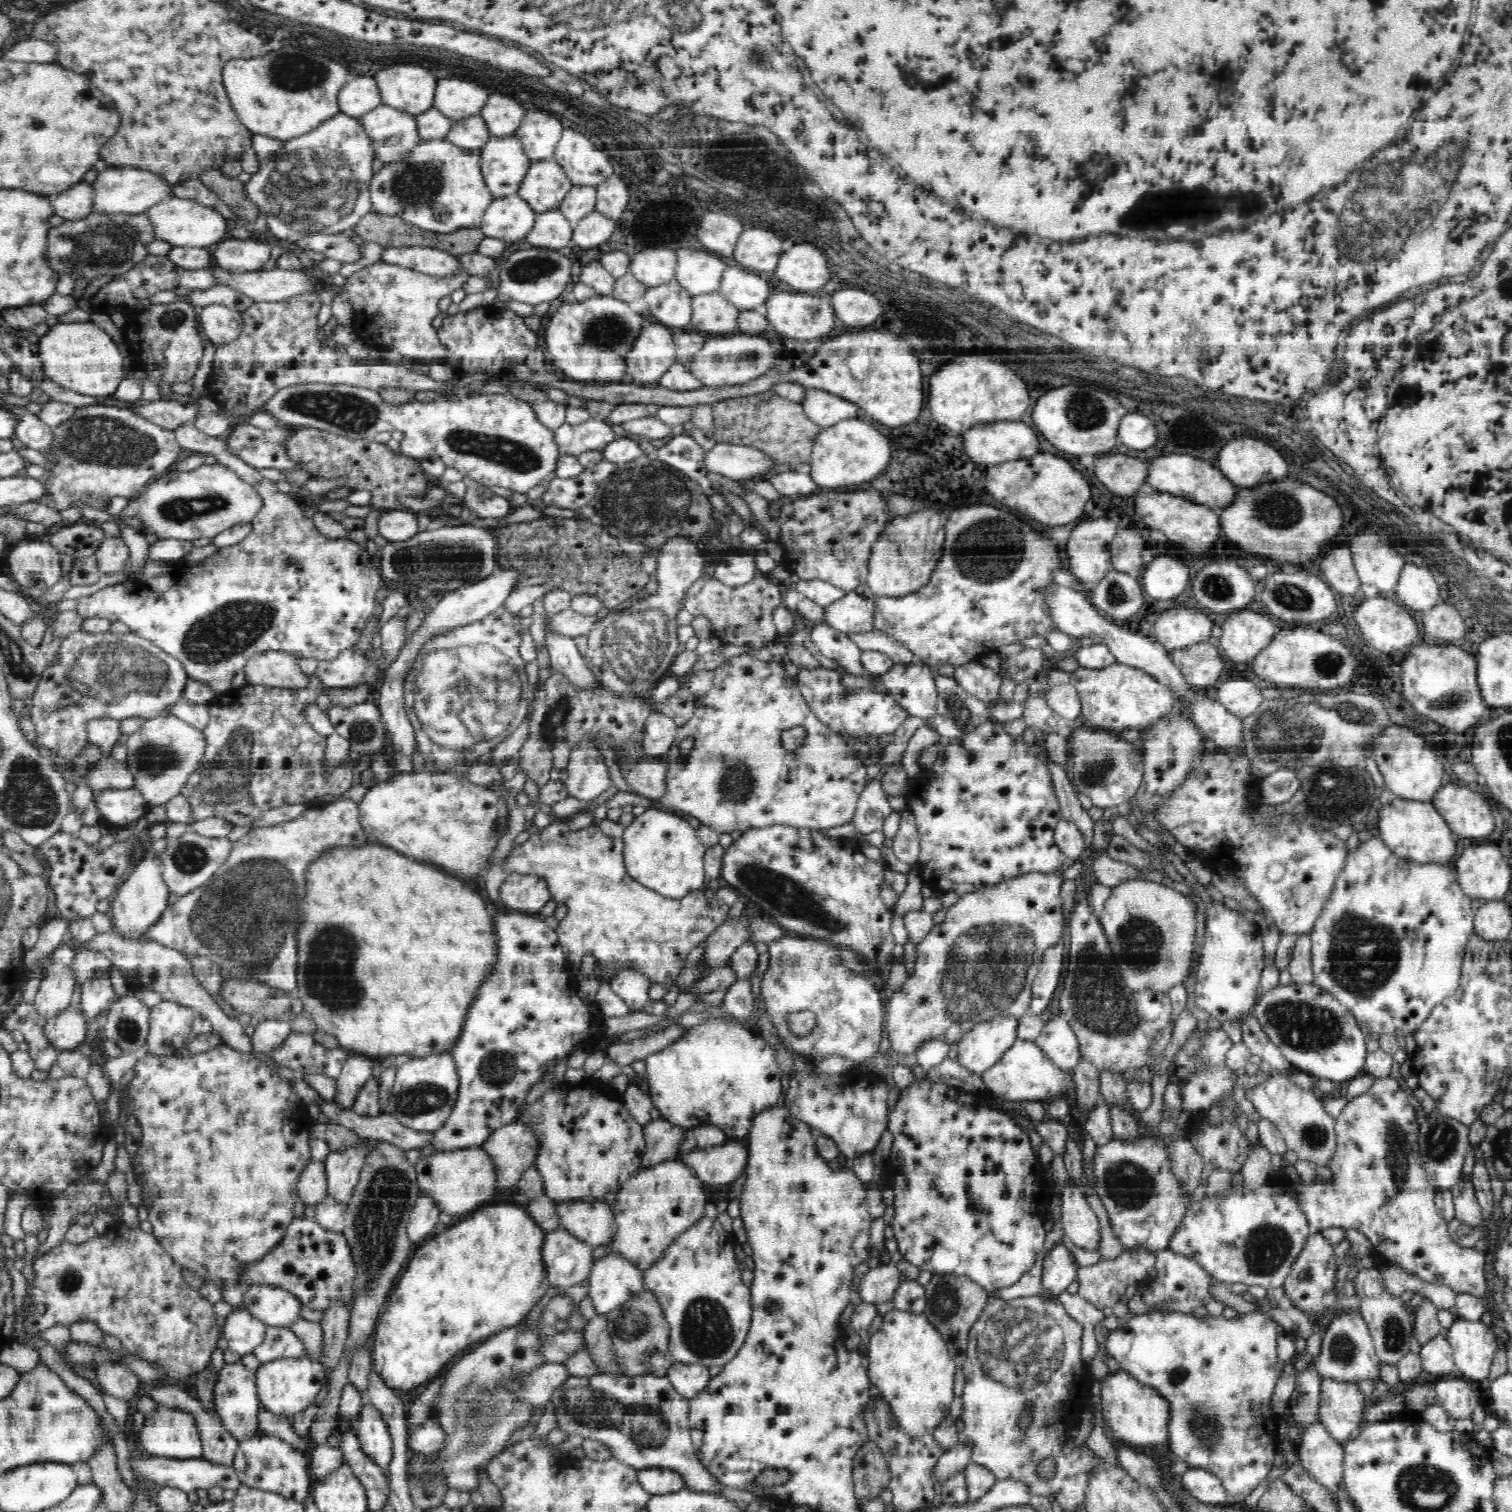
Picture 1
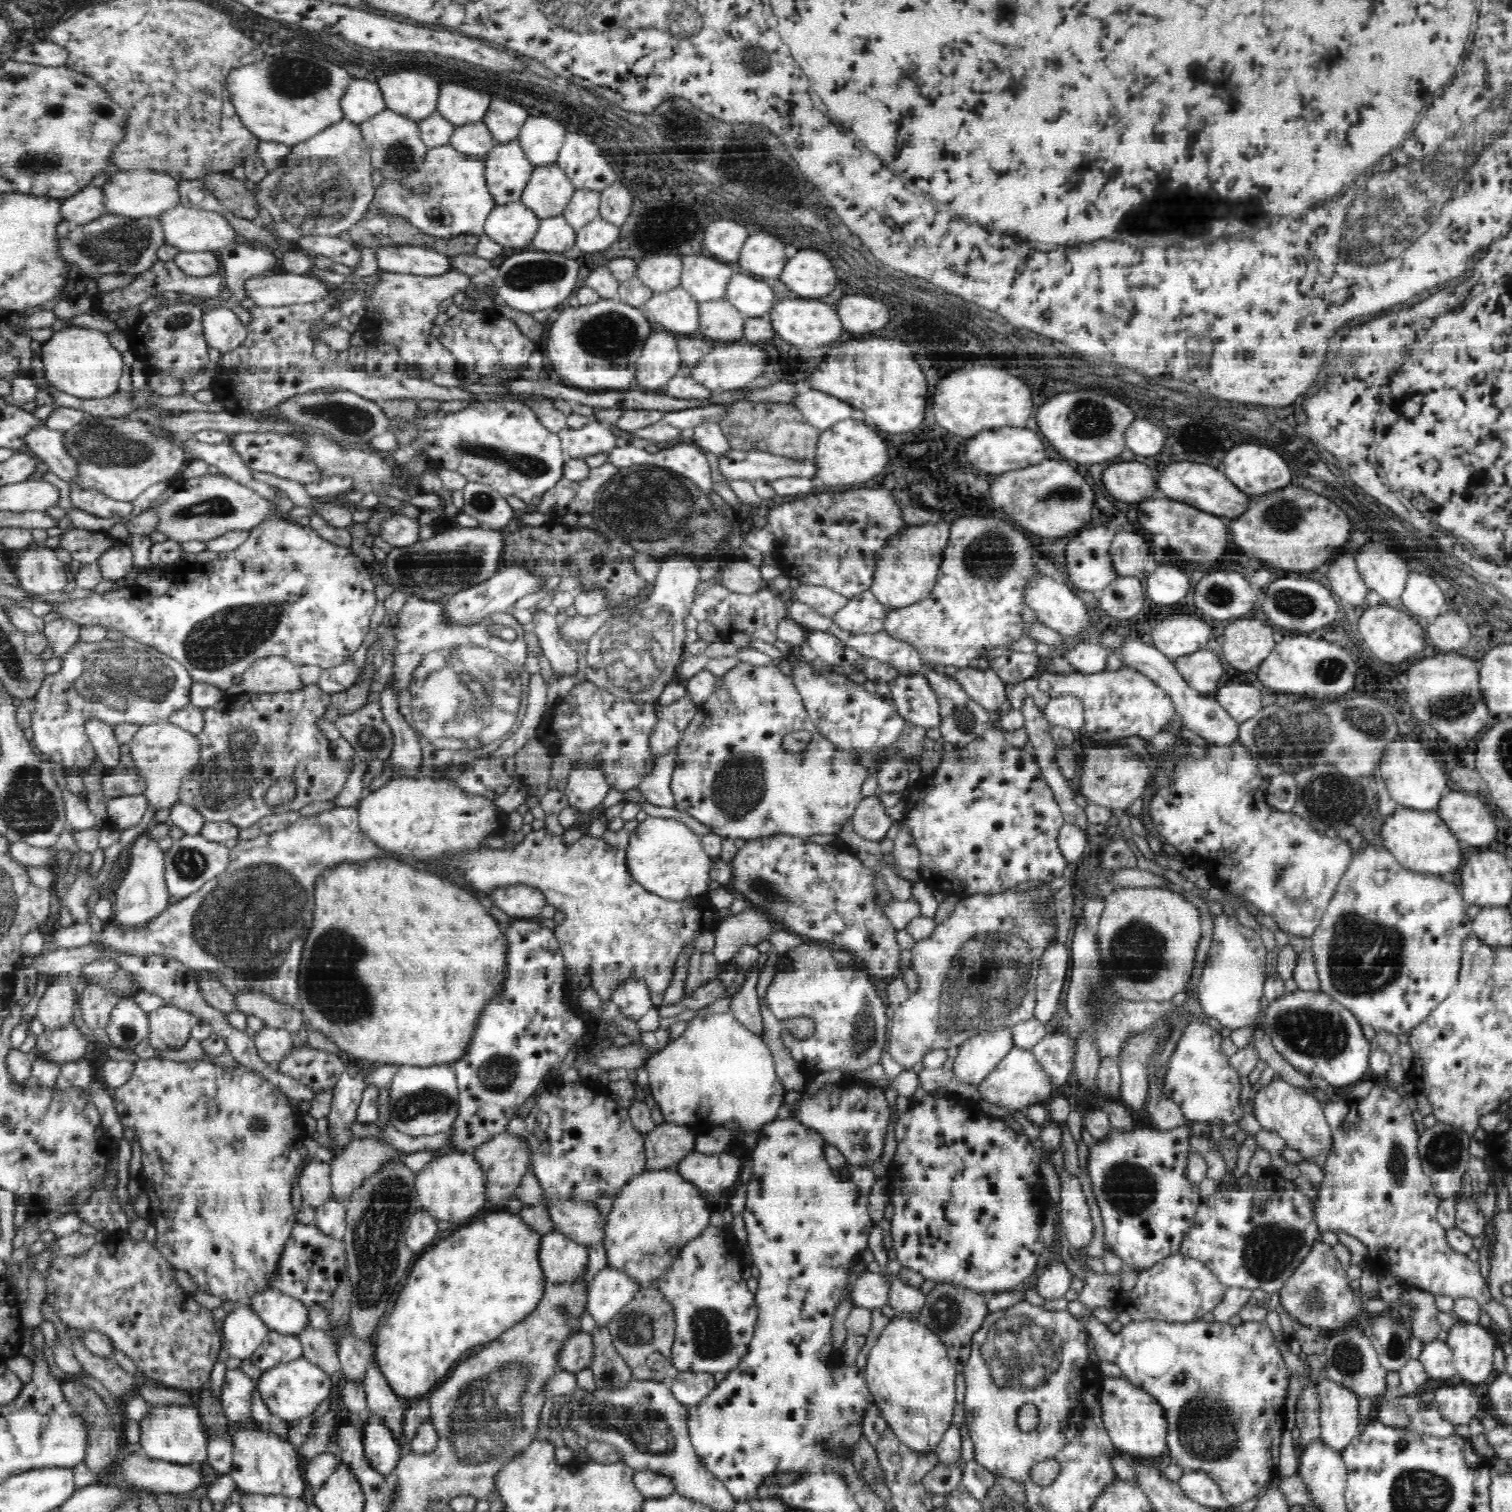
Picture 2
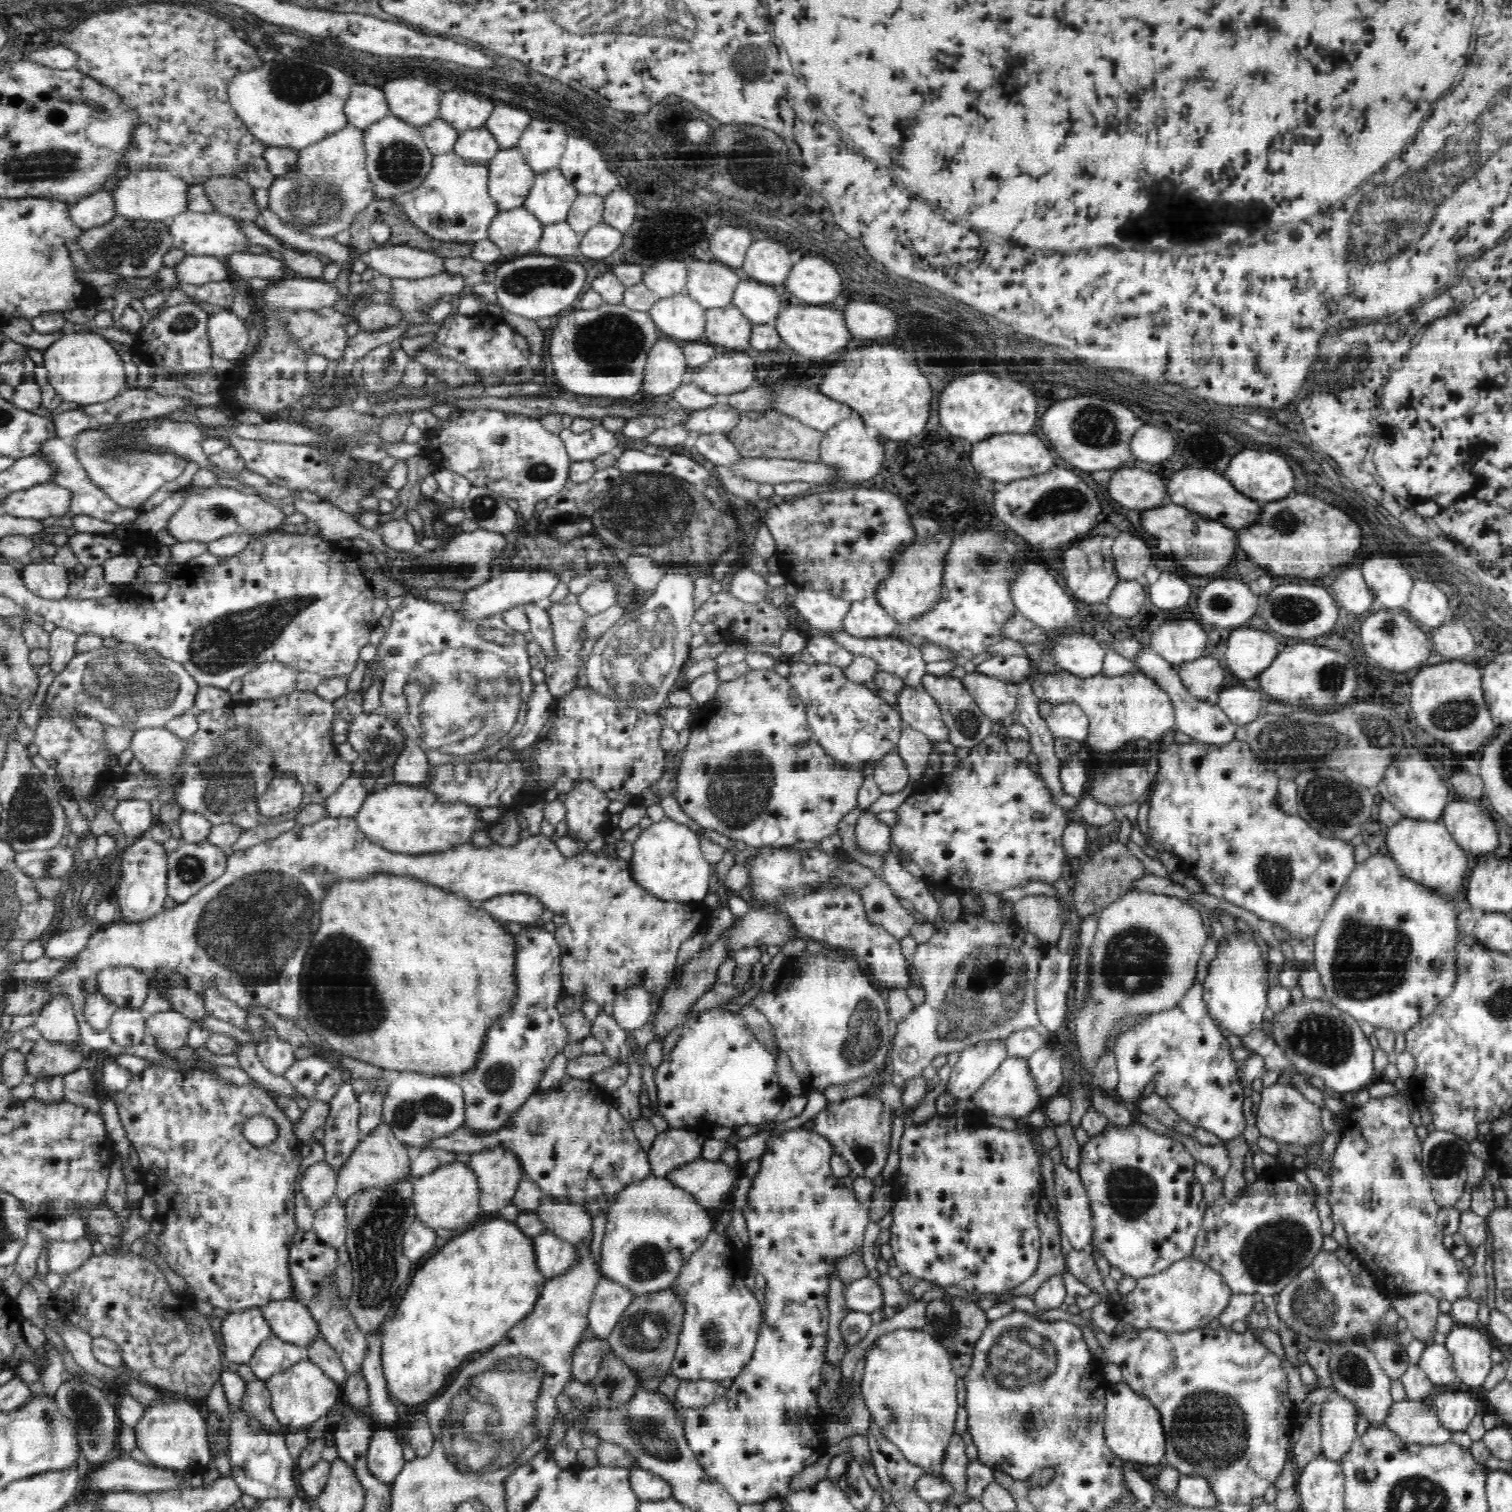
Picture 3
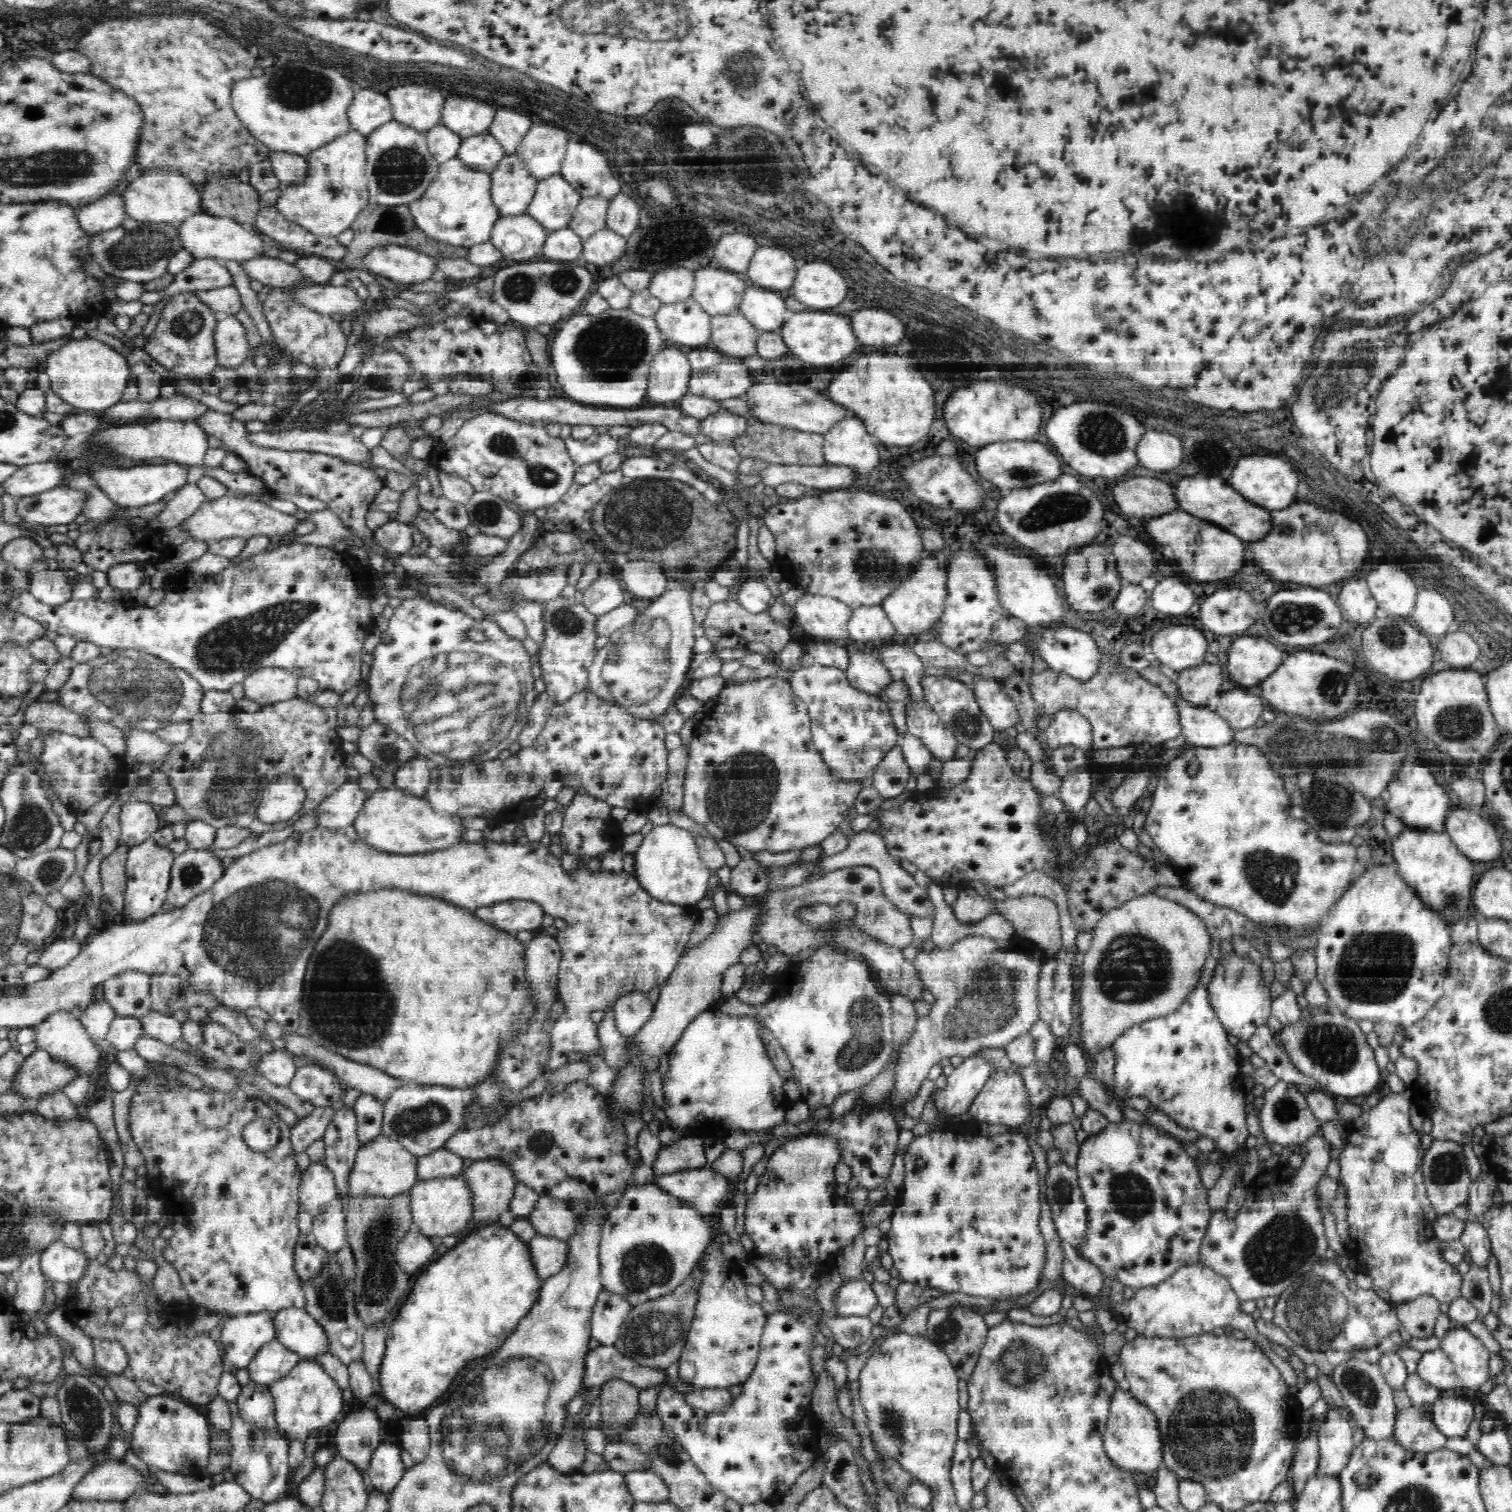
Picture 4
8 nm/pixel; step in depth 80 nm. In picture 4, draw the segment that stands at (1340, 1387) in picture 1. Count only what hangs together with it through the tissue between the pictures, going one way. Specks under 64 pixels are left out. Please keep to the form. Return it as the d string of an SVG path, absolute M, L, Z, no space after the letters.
M1328 1409L1326 1420L1318 1432L1318 1474L1338 1478L1348 1464L1353 1448L1354 1424L1349 1418L1349 1410Z

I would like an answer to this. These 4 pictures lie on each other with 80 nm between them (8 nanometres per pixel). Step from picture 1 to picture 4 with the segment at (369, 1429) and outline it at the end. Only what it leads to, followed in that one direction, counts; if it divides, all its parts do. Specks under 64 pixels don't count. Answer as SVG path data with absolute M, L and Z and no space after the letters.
M383 1440L374 1450L369 1468L364 1471L368 1486L386 1495L390 1494L405 1471L400 1456L403 1452L395 1443Z

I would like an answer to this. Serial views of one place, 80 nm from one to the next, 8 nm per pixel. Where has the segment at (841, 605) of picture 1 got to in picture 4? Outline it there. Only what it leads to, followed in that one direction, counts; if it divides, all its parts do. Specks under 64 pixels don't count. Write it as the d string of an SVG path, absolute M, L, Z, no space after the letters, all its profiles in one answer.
M880 605L855 608L847 627L849 630L847 640L854 643L896 639L894 625Z

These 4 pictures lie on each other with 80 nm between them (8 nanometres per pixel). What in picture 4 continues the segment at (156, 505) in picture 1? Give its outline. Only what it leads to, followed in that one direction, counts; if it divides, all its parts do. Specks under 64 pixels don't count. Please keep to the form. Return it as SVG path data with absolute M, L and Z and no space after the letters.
M221 496L215 499L206 500L199 509L188 517L185 521L178 523L190 532L190 539L203 540L222 540L232 537L252 538L252 536L276 536L276 534L286 534L294 531L300 523L298 514L285 514L271 508L259 500L249 500L247 497L240 496Z

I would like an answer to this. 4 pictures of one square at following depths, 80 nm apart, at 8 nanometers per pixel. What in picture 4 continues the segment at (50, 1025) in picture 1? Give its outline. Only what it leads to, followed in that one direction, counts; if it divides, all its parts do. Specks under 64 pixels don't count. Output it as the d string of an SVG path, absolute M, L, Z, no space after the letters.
M36 1047L30 1056L25 1057L18 1074L14 1076L14 1084L10 1090L29 1098L25 1101L24 1113L36 1113L35 1104L38 1099L51 1095L56 1089L63 1090L74 1078L74 1067L66 1067L66 1063L50 1058L48 1052Z

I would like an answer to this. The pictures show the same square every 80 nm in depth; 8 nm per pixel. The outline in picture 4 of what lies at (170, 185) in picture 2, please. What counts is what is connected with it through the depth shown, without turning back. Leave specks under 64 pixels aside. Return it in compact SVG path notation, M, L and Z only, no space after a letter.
M142 174L130 181L121 198L124 201L124 213L128 219L150 223L184 222L190 216L200 214L202 196L200 190L194 190L192 182L182 176L166 174Z

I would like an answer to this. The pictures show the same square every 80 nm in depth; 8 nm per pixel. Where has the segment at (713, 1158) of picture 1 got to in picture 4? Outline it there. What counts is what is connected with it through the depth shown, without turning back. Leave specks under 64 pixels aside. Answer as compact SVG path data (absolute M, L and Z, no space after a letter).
M710 1166L663 1175L656 1178L655 1183L675 1198L684 1200L706 1219L728 1202L733 1188Z

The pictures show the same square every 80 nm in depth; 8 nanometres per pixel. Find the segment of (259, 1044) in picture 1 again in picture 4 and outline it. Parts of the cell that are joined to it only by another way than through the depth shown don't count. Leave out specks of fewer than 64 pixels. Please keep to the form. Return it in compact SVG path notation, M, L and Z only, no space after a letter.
M277 1043L271 1051L263 1052L260 1060L260 1074L276 1086L288 1087L297 1071L293 1056L281 1043Z

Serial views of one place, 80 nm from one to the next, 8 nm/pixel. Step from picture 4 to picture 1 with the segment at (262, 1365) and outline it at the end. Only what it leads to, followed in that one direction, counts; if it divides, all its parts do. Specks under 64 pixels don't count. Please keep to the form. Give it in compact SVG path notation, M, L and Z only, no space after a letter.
M267 1326L265 1339L253 1352L260 1364L276 1359L299 1359L308 1357L302 1341L288 1327Z

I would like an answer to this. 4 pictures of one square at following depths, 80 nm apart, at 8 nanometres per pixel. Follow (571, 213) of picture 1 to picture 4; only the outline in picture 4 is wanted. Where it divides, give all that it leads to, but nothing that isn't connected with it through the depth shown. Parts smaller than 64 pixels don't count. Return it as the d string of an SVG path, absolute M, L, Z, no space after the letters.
M594 196L594 198L582 198L569 228L576 232L583 240L594 236L596 232L600 232L606 228L606 220L610 200Z

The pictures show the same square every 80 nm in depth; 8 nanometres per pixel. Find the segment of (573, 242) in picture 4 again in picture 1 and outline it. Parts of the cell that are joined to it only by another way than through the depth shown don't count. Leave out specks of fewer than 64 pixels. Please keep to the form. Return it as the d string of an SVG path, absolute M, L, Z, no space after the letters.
M560 210L537 214L537 222L527 240L533 247L560 250L570 246L574 230Z

